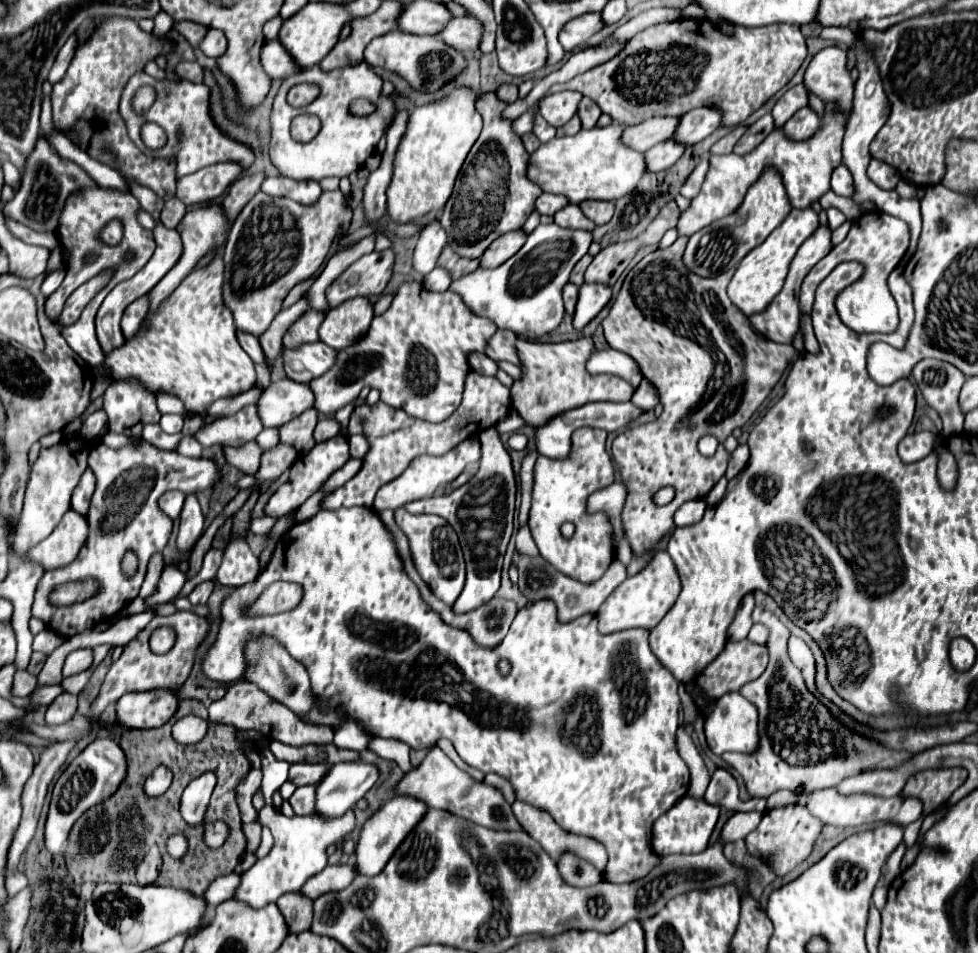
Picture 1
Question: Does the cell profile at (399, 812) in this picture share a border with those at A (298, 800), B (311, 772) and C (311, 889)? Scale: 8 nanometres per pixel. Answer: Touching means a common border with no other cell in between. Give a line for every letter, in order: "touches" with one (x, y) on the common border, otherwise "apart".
A: apart
B: apart
C: touches (355, 867)

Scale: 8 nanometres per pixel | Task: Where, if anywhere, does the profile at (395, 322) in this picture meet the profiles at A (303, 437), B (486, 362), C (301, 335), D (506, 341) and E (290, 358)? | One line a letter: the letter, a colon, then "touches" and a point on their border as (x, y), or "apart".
A: touches (316, 411)
B: touches (468, 358)
C: apart
D: touches (489, 340)
E: touches (328, 369)

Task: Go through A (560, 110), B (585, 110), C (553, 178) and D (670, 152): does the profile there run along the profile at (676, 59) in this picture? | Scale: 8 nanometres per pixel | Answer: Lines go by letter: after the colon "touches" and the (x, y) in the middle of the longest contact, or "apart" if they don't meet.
A: touches (567, 90)
B: touches (595, 102)
C: touches (621, 123)
D: apart

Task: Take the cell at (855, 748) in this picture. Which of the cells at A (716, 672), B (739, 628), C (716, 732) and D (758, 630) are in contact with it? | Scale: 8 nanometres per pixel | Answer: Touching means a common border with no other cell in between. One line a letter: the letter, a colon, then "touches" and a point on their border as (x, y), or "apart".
A: touches (763, 672)
B: touches (750, 615)
C: touches (757, 727)
D: touches (766, 626)

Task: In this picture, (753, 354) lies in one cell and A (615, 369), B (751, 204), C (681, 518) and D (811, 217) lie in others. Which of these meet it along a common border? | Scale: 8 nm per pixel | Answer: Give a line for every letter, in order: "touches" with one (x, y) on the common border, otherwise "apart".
A: touches (629, 357)
B: touches (692, 271)
C: touches (681, 505)
D: touches (733, 302)

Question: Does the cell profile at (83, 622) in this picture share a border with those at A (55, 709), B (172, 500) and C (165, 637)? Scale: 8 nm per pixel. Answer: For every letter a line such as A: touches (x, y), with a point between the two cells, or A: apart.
A: apart
B: touches (162, 495)
C: apart

